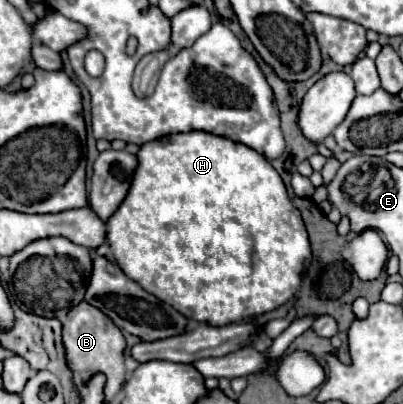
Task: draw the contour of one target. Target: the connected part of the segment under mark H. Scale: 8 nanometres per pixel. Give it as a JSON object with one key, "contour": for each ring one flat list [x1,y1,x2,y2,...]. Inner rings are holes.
{"contour":[[190,131,190,133,168,135,166,139,156,139,156,141,144,143,138,151,138,161,140,161,140,165,132,179,132,187,130,187,124,203,118,207,118,211,106,223,108,241,110,241,110,249,114,253,114,259,120,267,124,263,124,273,130,279,134,279,142,289,150,291,164,303,170,303,176,311,182,311,182,315,186,315,188,319,194,319,198,323,208,323,214,327,222,327,228,323,244,321,244,319,274,311,294,297,294,293,298,291,298,287,302,283,304,267,310,267,312,251,310,251,308,233,302,223,300,211,292,205,280,173,270,165,270,161,264,155,256,153,254,149,250,149,242,143,234,143,234,141,222,139,218,135,210,135,204,131]]}

